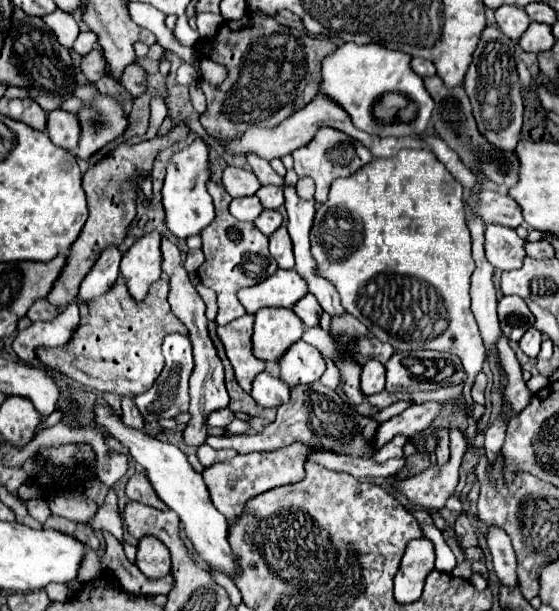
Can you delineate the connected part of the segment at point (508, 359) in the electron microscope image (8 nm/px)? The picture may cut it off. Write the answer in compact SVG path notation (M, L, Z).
M500 334L500 338L498 338L498 356L500 356L500 362L502 362L502 366L506 368L506 374L508 374L508 382L506 382L506 396L504 396L504 400L510 404L508 406L508 410L504 412L504 418L506 420L510 420L512 416L516 416L518 412L522 412L526 406L528 406L528 402L530 402L530 398L532 398L532 394L528 392L528 388L526 388L526 384L524 384L524 380L522 380L522 368L520 368L520 364L518 364L518 360L516 360L516 354L512 352L512 348L508 346L508 338L504 336L504 334Z

